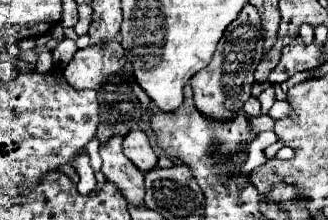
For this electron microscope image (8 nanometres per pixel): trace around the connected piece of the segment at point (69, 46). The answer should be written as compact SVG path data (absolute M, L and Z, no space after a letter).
M64 38L58 46L56 46L56 50L54 50L54 62L56 62L56 66L60 64L62 68L70 62L70 58L76 54L76 42L74 40L70 40L70 38Z

